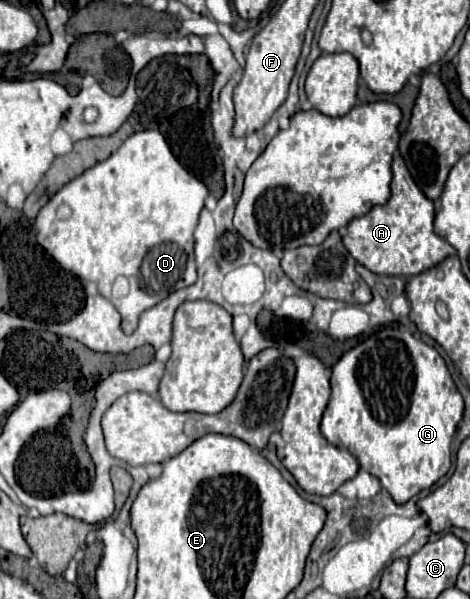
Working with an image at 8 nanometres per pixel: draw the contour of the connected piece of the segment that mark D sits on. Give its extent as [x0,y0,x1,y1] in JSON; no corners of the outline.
[34,129,206,335]

